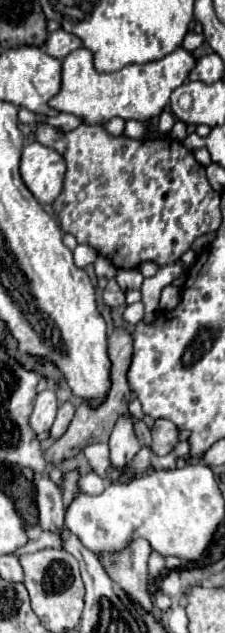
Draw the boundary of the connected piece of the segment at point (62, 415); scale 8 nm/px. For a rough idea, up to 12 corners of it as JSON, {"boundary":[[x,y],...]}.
{"boundary":[[71,403],[59,407],[49,437],[59,439],[67,431],[73,409]]}

